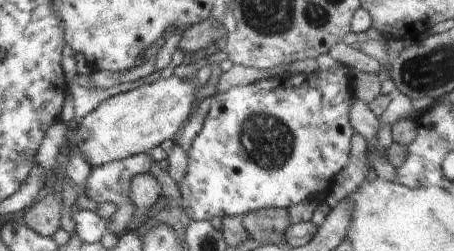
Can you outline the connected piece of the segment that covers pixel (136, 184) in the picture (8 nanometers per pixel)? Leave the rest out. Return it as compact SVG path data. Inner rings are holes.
M143 173L133 177L130 186L129 199L133 203L133 215L131 215L131 220L129 221L129 232L140 233L139 229L149 218L151 207L159 199L162 189L161 185L150 173Z

